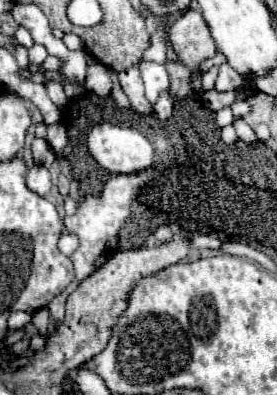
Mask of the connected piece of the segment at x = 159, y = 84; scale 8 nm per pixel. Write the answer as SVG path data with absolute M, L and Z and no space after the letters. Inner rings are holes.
M142 62L142 78L144 78L144 86L146 86L146 98L152 104L170 86L170 74L166 72L166 66L164 64Z

